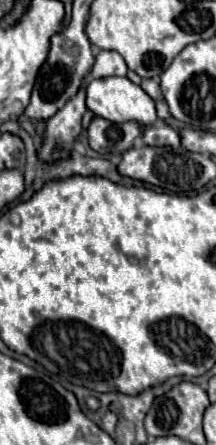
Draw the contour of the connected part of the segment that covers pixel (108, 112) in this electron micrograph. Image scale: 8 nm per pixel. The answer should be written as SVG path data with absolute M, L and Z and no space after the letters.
M104 77L104 79L92 79L86 91L86 105L88 109L112 123L124 123L124 121L136 121L142 127L154 125L158 121L154 99L136 83L132 83L128 77Z

